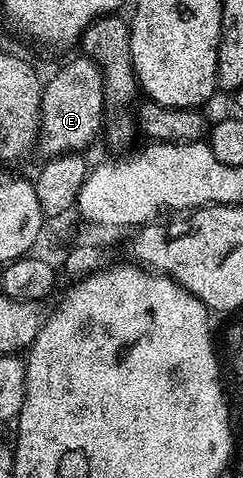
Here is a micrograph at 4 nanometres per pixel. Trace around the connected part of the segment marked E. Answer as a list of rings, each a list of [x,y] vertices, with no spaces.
[[[86,56],[76,57],[43,86],[38,151],[45,158],[87,150],[102,125],[102,113],[106,110],[102,70]]]

